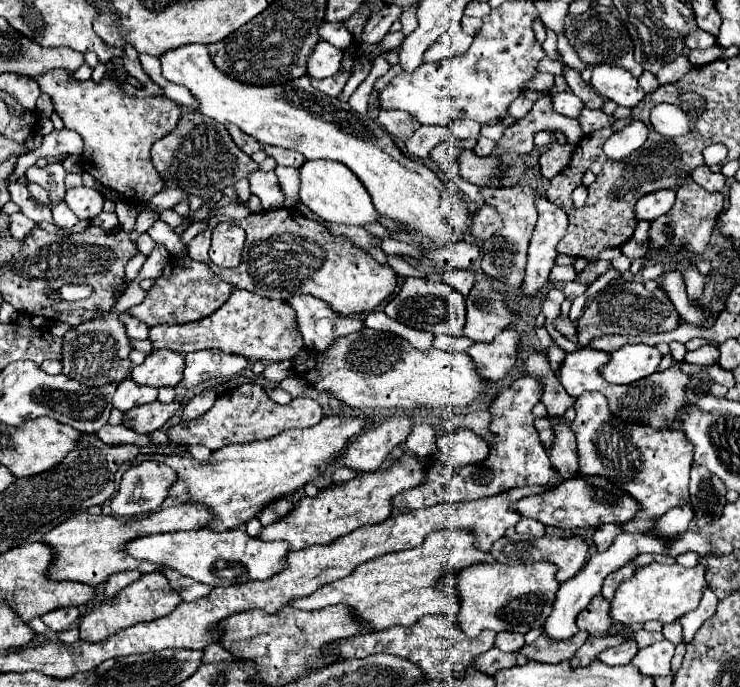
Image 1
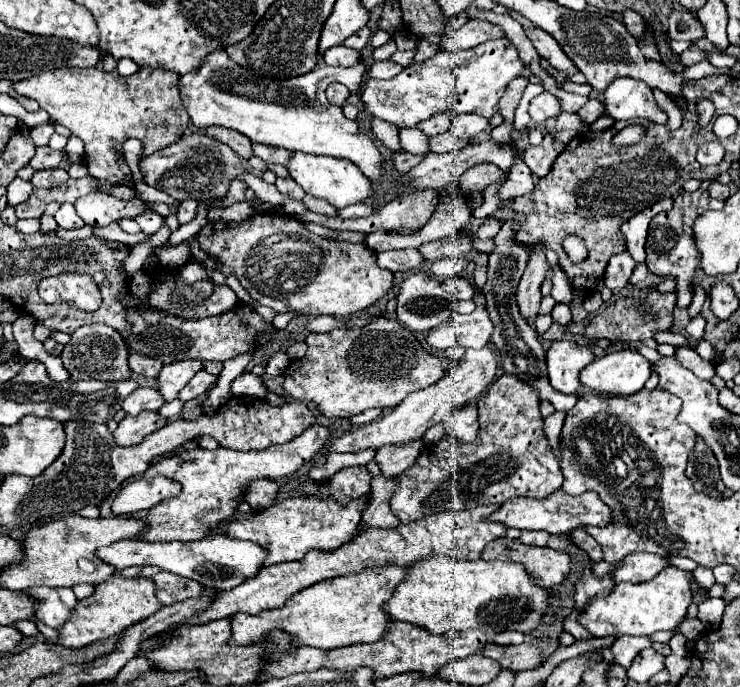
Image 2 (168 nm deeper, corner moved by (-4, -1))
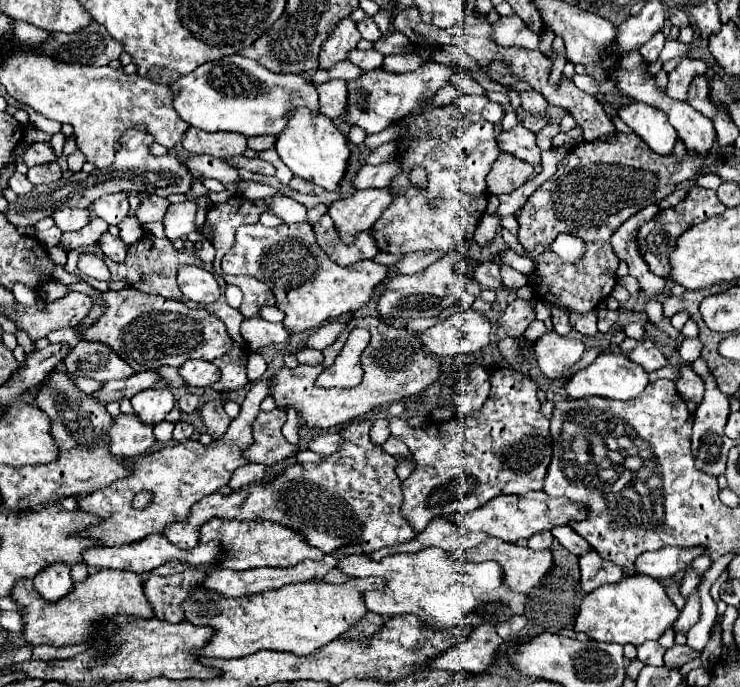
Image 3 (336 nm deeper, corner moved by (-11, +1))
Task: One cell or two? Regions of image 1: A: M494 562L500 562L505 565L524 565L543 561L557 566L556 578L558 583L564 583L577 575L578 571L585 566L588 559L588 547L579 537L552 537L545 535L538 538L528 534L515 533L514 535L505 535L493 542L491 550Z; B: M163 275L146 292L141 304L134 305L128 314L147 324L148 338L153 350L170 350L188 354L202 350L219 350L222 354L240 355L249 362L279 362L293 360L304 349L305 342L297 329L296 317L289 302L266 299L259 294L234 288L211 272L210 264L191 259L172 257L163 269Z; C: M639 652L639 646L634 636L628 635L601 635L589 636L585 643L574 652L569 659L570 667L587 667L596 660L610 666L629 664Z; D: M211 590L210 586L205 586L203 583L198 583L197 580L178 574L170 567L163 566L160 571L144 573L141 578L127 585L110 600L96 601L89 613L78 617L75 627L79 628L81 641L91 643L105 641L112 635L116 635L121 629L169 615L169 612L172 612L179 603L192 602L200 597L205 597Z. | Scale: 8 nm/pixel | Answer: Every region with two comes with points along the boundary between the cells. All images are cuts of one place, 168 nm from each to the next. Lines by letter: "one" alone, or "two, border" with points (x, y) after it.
A: one
B: two, border (233, 287), (224, 303), (212, 313), (198, 320), (175, 324), (160, 323), (150, 328)
C: two, border (628, 637), (620, 643), (604, 649), (597, 656), (598, 659)
D: two, border (160, 571), (169, 587), (182, 601)

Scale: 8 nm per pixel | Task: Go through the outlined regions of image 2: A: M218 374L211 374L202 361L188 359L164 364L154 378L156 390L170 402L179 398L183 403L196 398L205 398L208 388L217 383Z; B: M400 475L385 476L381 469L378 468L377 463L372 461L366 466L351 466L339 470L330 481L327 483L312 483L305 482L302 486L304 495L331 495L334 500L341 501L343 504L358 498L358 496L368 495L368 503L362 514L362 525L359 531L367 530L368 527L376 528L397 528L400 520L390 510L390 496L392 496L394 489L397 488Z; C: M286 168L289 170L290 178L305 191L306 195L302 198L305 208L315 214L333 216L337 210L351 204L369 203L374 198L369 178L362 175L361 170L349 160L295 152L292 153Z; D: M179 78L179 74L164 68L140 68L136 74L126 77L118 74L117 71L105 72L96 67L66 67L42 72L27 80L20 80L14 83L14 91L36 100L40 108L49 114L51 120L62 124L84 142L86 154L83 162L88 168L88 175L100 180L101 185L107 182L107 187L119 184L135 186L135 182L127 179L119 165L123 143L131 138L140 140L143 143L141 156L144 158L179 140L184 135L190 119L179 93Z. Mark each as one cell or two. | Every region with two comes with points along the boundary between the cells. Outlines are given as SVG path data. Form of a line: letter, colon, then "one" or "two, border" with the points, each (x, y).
A: two, border (203, 364), (178, 392), (178, 397)
B: two, border (366, 466), (370, 474), (369, 495)
C: two, border (306, 195), (324, 199), (336, 210)
D: one

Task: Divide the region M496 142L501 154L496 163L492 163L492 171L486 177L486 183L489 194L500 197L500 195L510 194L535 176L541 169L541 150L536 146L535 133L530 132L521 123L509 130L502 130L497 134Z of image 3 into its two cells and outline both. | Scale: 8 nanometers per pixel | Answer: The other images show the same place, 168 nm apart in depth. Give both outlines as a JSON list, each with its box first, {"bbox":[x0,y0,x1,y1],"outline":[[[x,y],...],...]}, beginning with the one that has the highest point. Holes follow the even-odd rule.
[{"bbox":[496,124,541,171],"outline":[[[523,124],[497,134],[496,142],[501,152],[513,154],[515,158],[528,162],[536,171],[541,169],[541,150],[536,146],[536,135]]]},{"bbox":[486,152,536,197],"outline":[[[501,152],[496,163],[492,163],[492,171],[486,177],[489,194],[498,197],[510,194],[535,176],[536,172],[528,162],[515,158],[513,154]]]}]

